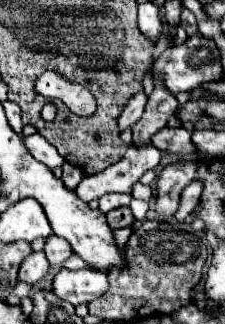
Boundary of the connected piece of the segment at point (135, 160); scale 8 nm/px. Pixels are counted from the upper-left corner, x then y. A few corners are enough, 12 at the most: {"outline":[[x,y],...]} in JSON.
{"outline":[[129,146],[99,174],[85,176],[75,194],[91,202],[133,184],[161,162],[155,146]]}

